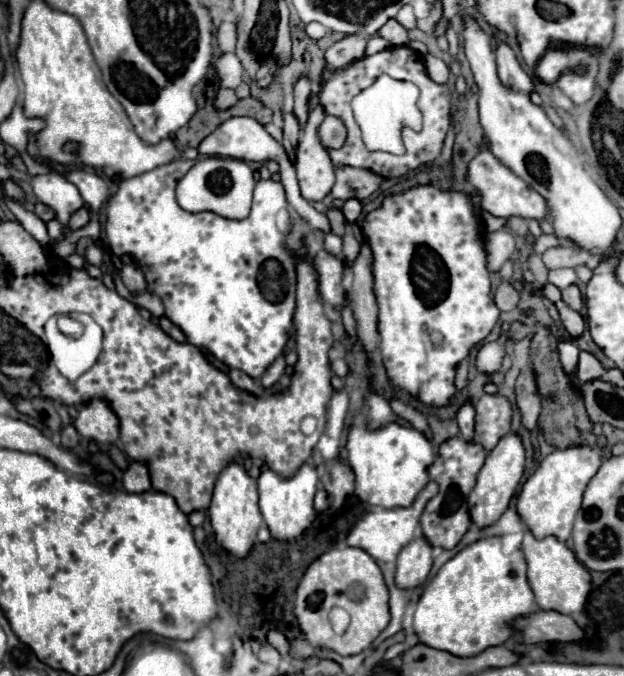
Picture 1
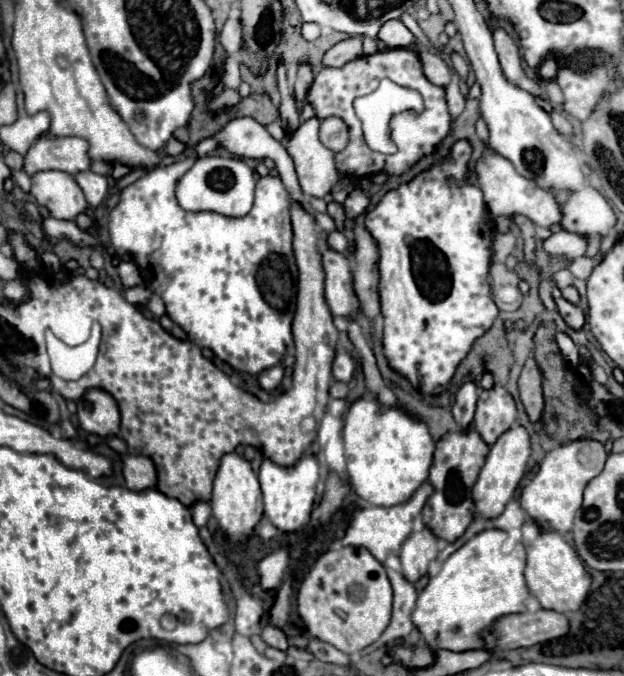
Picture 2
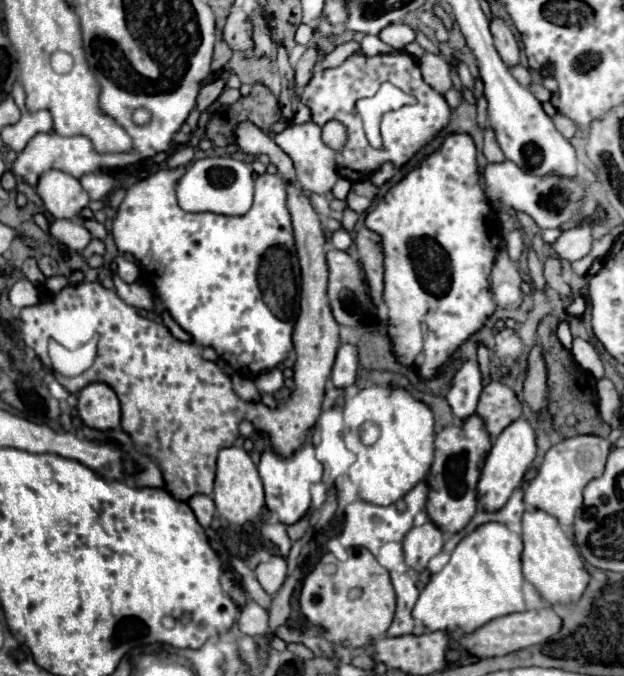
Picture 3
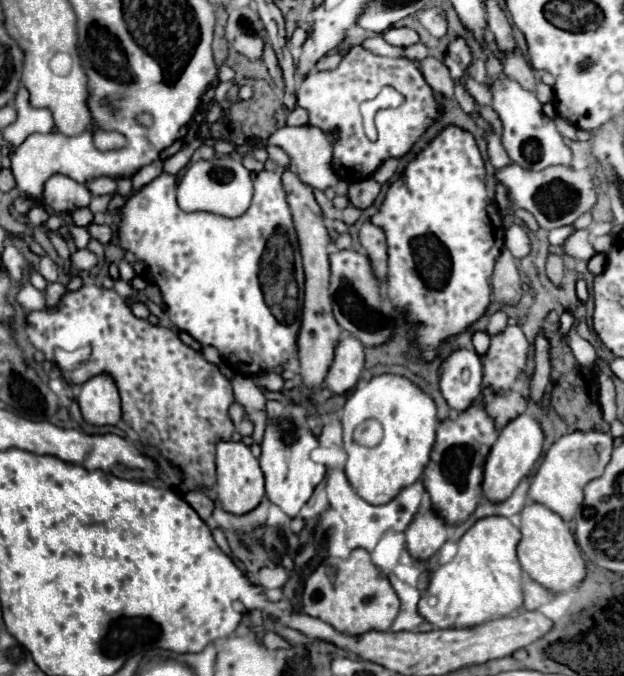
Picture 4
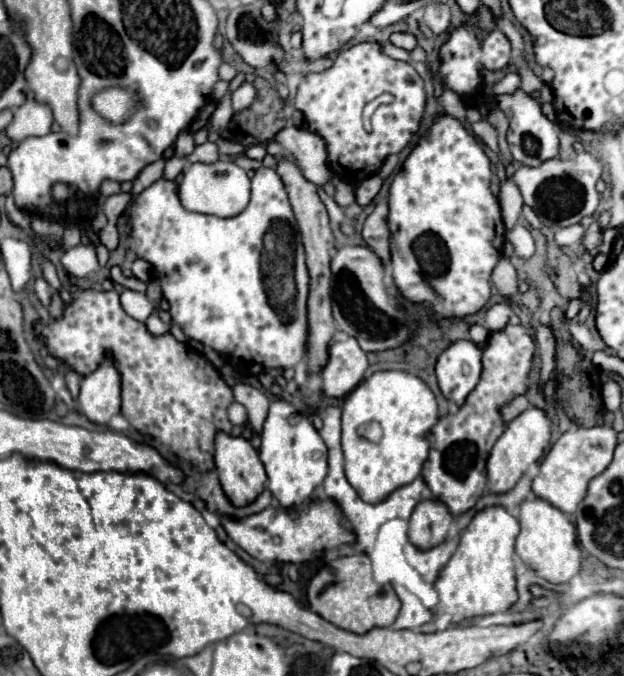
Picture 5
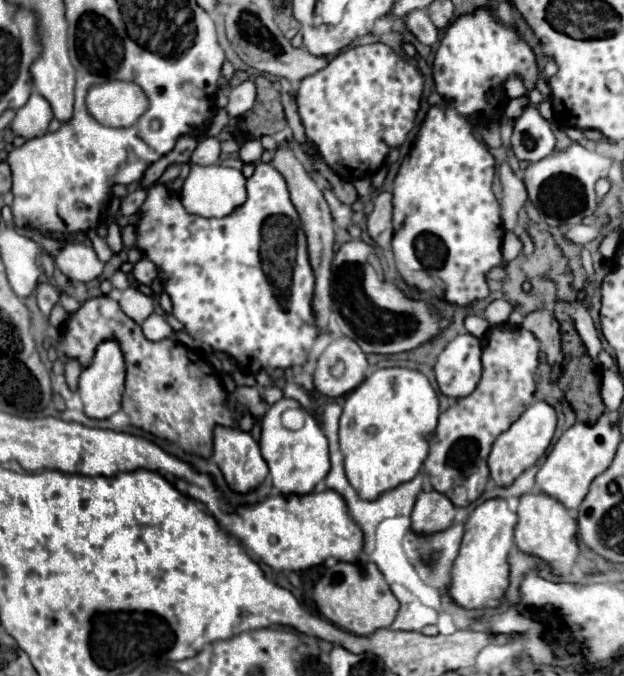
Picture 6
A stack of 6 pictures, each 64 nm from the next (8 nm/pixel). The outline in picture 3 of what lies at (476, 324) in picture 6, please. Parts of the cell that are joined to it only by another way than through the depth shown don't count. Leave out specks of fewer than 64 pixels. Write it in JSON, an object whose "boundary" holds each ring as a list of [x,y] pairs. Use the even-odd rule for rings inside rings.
{"boundary":[[[478,342],[478,364],[480,364],[480,370],[484,374],[484,384],[490,382],[490,350],[484,342]]]}

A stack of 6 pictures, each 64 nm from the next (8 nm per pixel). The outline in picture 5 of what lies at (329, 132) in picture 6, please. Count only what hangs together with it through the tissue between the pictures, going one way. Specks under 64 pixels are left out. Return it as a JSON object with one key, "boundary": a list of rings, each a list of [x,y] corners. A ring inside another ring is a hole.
{"boundary":[[[366,42],[366,44],[350,46],[350,48],[346,48],[346,50],[342,50],[342,52],[338,54],[338,58],[334,60],[334,64],[332,64],[328,70],[318,72],[318,74],[306,74],[306,76],[302,78],[302,82],[300,82],[298,92],[296,92],[296,98],[294,98],[294,106],[304,114],[304,124],[308,124],[308,130],[310,130],[310,132],[316,132],[316,134],[324,140],[324,144],[326,144],[328,168],[330,168],[340,180],[344,180],[344,182],[358,182],[358,180],[370,178],[372,174],[376,174],[376,172],[380,170],[380,166],[384,164],[384,160],[386,160],[388,154],[398,154],[398,152],[410,142],[410,138],[414,136],[414,132],[418,130],[418,124],[420,124],[420,118],[422,118],[422,112],[424,112],[424,104],[426,104],[426,92],[424,92],[424,82],[422,82],[422,78],[418,76],[418,72],[416,72],[410,64],[386,56],[386,54],[382,52],[382,48],[380,48],[378,42]],[[376,108],[378,108],[378,112],[374,114],[372,122],[386,122],[386,120],[388,120],[388,126],[378,126],[378,124],[374,124],[374,126],[372,126],[372,132],[366,132],[364,126],[370,130],[370,116],[372,116],[372,112],[374,112]]]}

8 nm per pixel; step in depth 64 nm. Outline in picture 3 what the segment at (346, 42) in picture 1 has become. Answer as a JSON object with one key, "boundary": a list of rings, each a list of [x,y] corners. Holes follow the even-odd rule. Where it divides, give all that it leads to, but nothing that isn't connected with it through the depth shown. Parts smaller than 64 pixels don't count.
{"boundary":[[[358,42],[340,44],[340,46],[336,46],[336,50],[334,50],[332,54],[324,56],[318,66],[320,66],[320,68],[336,68],[336,66],[340,66],[348,56],[352,56],[352,54],[358,52],[358,50],[360,50],[360,44],[358,44]]]}

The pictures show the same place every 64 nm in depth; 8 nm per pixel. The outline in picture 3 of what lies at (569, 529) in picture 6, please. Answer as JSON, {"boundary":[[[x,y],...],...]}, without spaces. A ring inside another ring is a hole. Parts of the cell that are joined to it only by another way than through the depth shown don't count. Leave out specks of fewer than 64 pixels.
{"boundary":[[[526,510],[522,516],[522,572],[524,578],[540,592],[546,602],[576,602],[588,586],[588,572],[584,560],[562,528],[562,524],[544,510]]]}

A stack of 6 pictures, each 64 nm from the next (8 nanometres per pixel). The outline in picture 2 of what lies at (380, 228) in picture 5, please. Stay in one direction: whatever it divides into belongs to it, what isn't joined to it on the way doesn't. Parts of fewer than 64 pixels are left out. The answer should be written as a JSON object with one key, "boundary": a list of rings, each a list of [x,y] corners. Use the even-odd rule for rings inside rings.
{"boundary":[[[354,226],[354,244],[356,244],[356,266],[354,266],[354,290],[362,304],[362,314],[370,320],[380,312],[380,294],[378,294],[378,248],[372,234],[364,226]]]}

